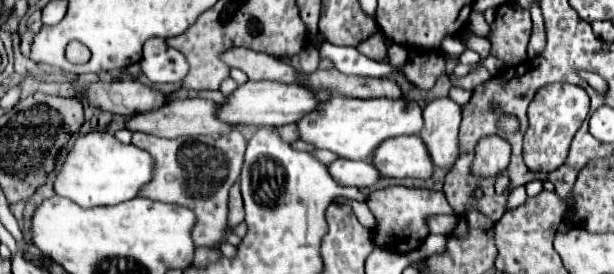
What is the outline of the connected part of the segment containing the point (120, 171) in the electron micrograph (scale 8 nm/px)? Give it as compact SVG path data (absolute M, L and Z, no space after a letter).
M90 132L78 136L74 148L68 152L62 170L58 172L54 190L58 196L66 196L82 208L114 206L132 200L154 178L154 160L146 150L134 144L122 144L110 132Z

